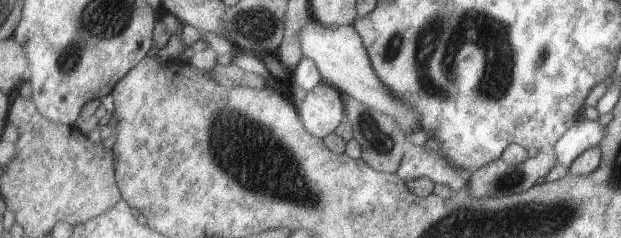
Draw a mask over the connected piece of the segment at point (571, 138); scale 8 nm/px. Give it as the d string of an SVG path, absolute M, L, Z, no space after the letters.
M578 120L553 146L557 163L570 167L586 149L601 143L604 128L596 120Z

